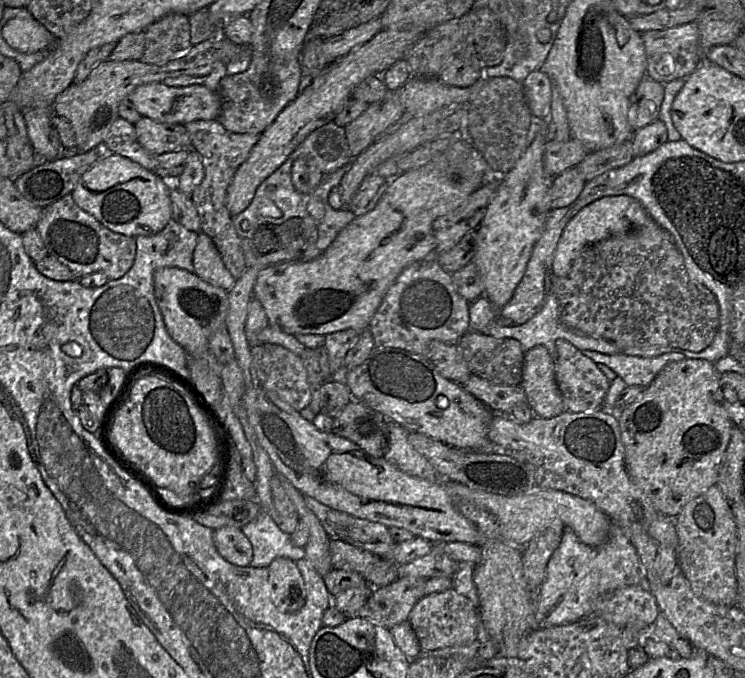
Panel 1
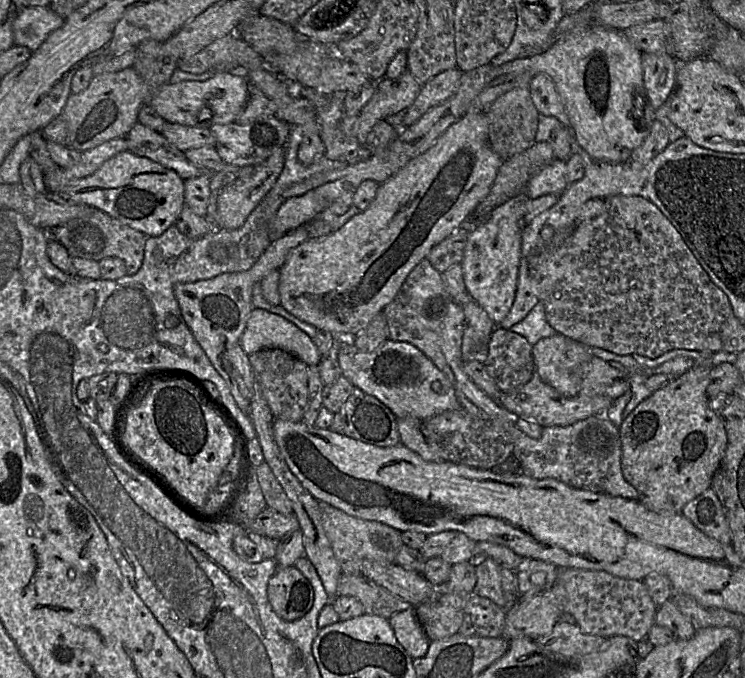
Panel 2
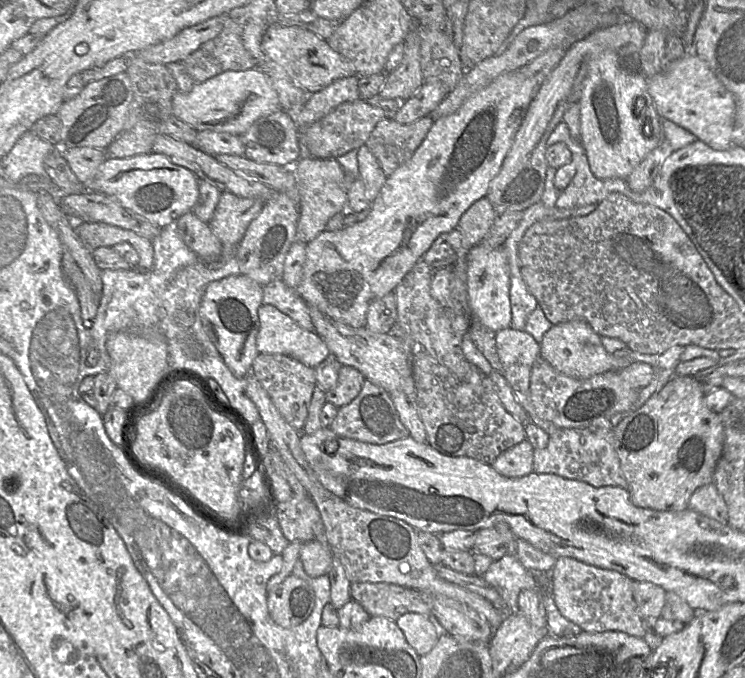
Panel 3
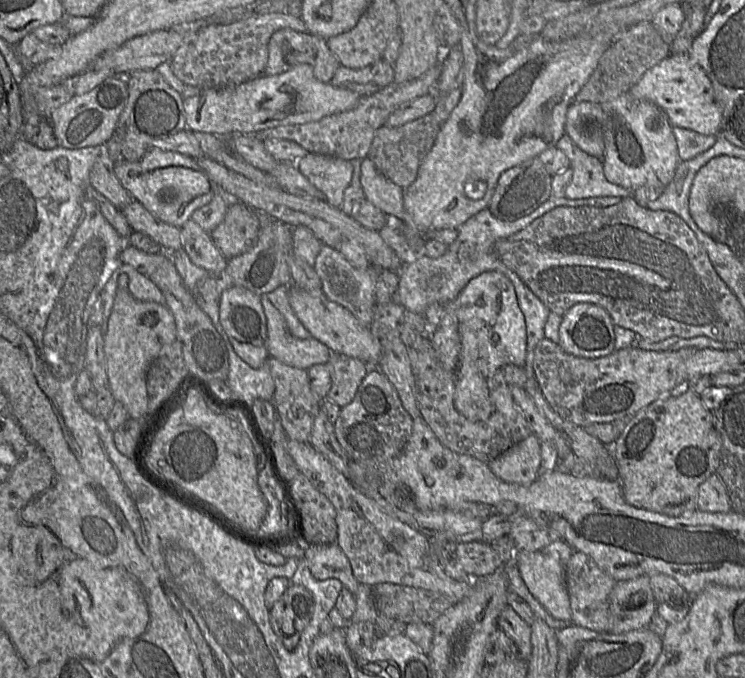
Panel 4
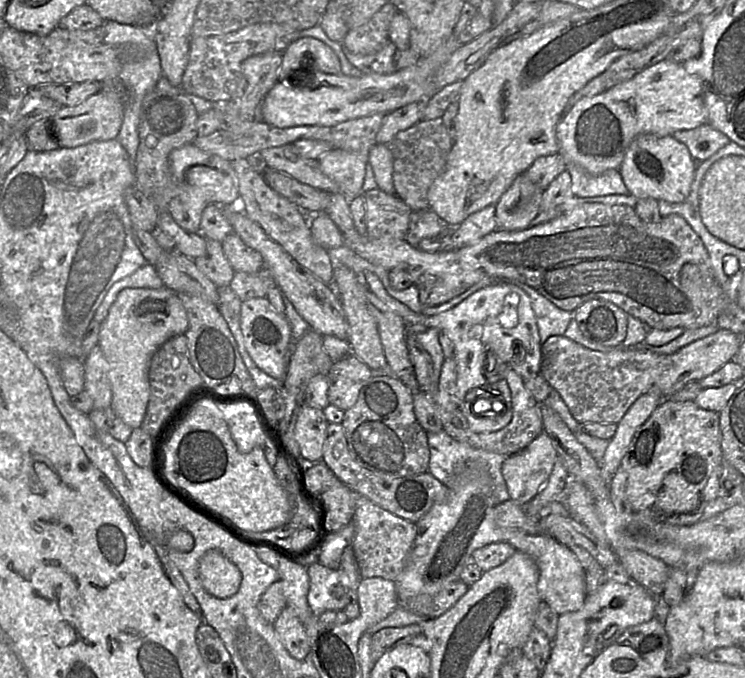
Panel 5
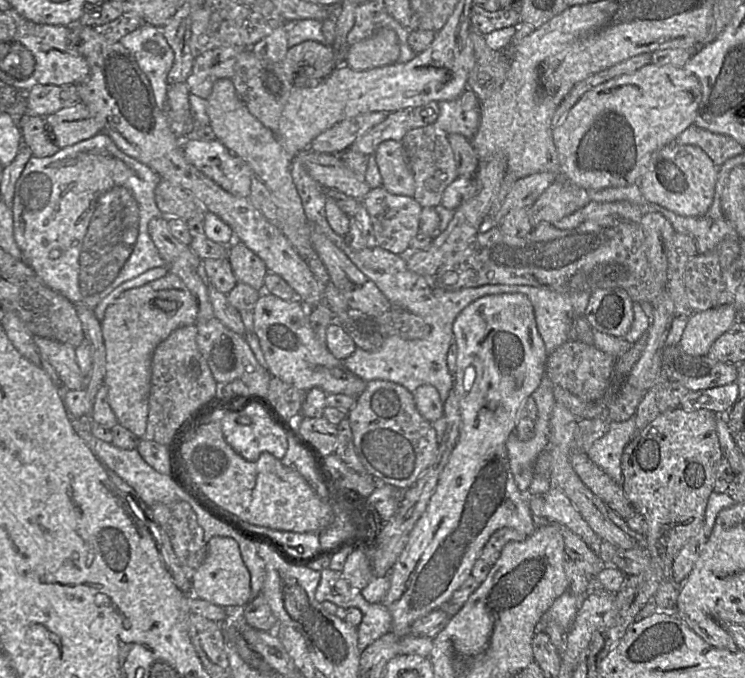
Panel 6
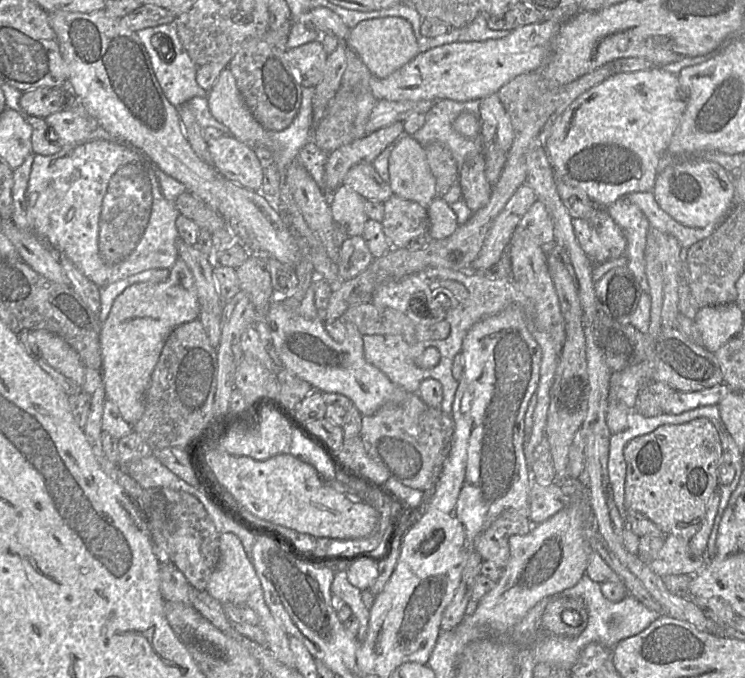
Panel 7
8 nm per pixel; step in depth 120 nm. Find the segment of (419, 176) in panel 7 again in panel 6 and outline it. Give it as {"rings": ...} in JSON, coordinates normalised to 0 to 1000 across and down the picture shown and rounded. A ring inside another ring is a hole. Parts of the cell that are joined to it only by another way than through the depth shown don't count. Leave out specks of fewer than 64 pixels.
{"rings":[[[514,208],[502,229],[513,261],[513,276],[528,288],[554,292],[557,267],[540,209]]]}

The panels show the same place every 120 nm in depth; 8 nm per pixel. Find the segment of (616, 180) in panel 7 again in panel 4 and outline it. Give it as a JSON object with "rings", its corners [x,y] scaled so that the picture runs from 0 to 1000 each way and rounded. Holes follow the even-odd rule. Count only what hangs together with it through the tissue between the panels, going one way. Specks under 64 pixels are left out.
{"rings":[[[923,80],[901,81],[868,103],[844,131],[859,147],[872,149],[895,170],[901,186],[921,189],[944,199],[965,199],[969,161],[961,149],[953,117]],[[769,150],[760,168],[758,198],[784,224],[807,236],[812,224],[812,167],[805,152]]]}

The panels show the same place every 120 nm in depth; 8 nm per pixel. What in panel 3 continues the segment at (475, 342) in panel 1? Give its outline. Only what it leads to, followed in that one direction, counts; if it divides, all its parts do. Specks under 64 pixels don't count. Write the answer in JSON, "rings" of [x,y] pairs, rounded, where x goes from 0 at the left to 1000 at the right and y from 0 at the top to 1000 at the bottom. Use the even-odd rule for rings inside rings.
{"rings":[[[689,484],[666,490],[664,503],[674,538],[672,552],[685,566],[695,593],[707,606],[711,622],[742,642],[752,631],[719,612],[711,584],[714,543],[725,525],[725,506],[713,493]]]}

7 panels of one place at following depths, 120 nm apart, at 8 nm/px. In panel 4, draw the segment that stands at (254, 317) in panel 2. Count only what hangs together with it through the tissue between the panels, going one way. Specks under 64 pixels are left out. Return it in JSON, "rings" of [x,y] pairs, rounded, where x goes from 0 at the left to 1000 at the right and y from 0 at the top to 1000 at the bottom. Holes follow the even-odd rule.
{"rings":[[[357,435],[350,445],[358,476],[358,516],[364,527],[388,540],[412,546],[421,538],[440,537],[444,515],[420,497],[403,500],[393,496],[379,462]]]}

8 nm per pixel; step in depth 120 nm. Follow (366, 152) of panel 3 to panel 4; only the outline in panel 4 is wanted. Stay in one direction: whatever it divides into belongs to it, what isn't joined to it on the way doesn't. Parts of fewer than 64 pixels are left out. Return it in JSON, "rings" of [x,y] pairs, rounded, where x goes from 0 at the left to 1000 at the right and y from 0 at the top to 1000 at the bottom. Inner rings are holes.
{"rings":[[[495,232],[485,236],[483,249],[490,294],[519,319],[540,320],[544,326],[541,279],[518,263]]]}

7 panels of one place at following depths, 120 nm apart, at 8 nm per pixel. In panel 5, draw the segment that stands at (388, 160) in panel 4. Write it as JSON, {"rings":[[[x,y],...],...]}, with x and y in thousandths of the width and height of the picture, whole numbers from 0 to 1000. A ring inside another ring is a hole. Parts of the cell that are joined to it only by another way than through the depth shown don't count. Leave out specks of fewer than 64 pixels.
{"rings":[[[592,174],[565,176],[545,192],[534,195],[519,212],[528,229],[528,270],[530,288],[553,311],[576,308],[574,282],[581,268],[596,254],[607,204]]]}

